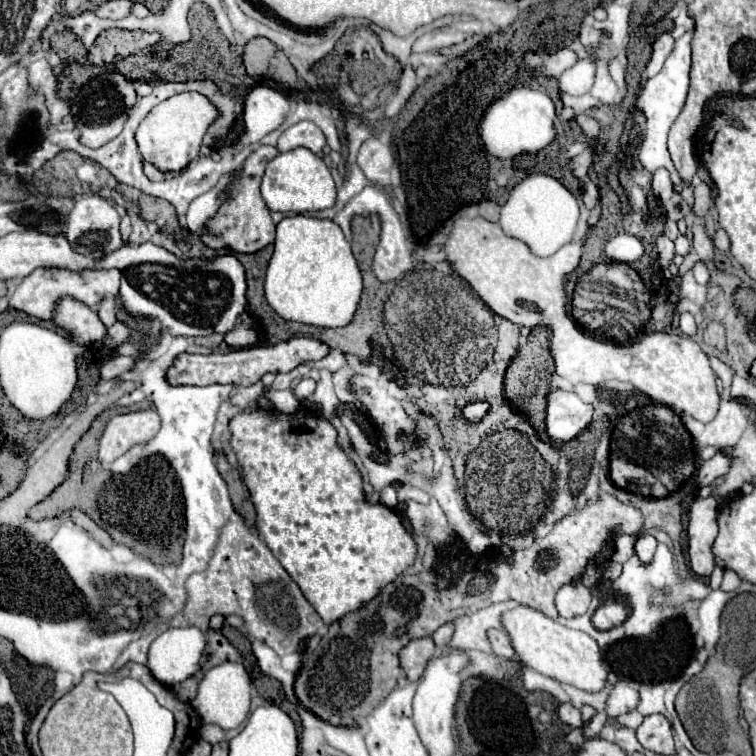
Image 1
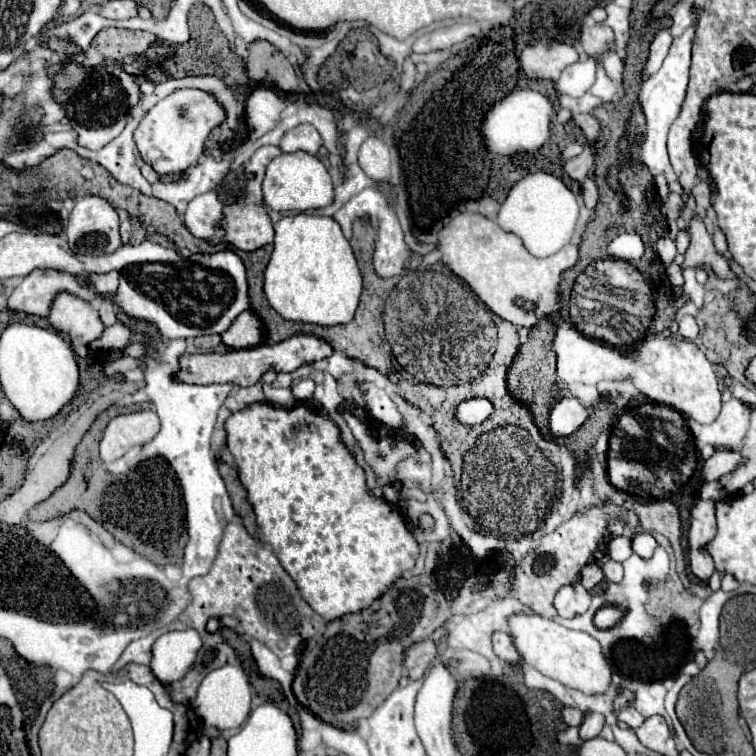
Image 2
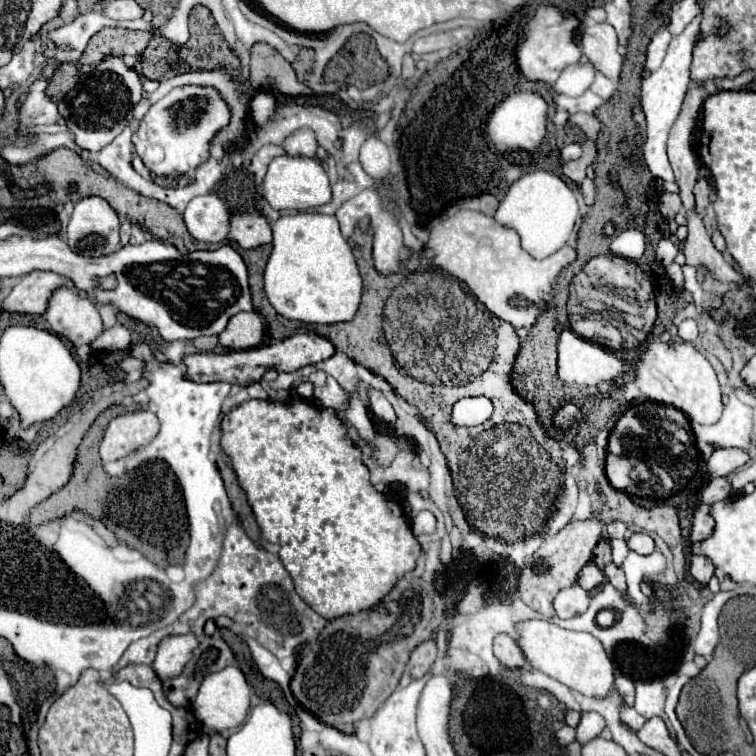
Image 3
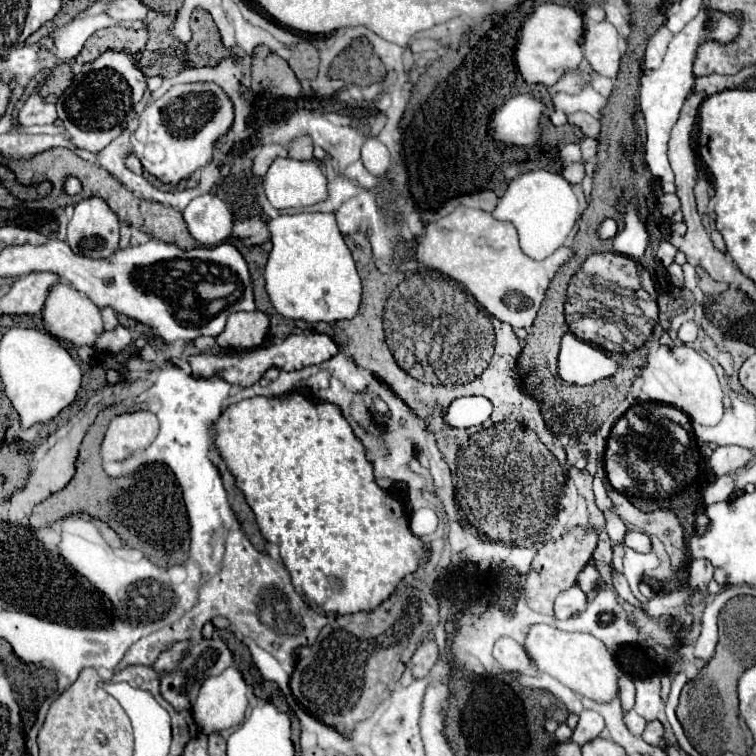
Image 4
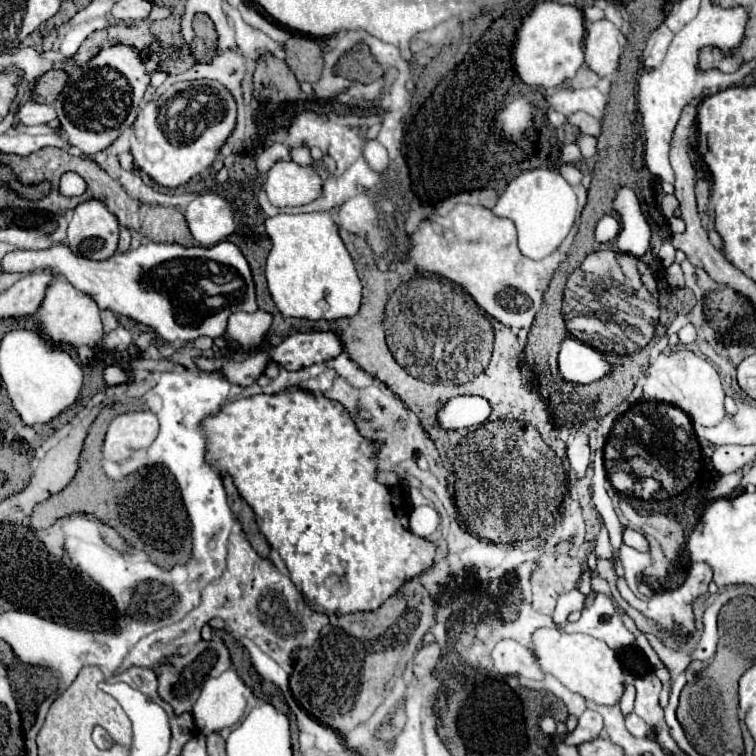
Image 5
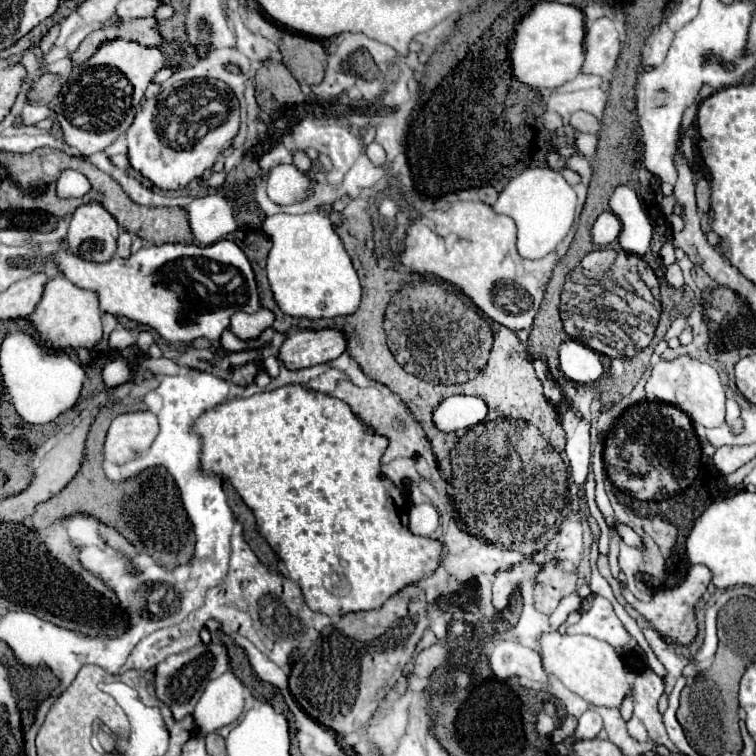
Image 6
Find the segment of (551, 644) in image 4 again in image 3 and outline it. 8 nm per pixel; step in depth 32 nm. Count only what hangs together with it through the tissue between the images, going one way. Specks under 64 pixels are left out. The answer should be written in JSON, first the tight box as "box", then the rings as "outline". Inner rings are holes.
{"box":[516,620,614,698],"outline":[[[524,620],[516,624],[518,630],[518,646],[526,658],[526,662],[540,670],[542,674],[566,684],[572,690],[582,692],[584,696],[604,698],[614,688],[614,664],[606,656],[600,640],[586,632],[572,632],[560,628],[548,620]]]}

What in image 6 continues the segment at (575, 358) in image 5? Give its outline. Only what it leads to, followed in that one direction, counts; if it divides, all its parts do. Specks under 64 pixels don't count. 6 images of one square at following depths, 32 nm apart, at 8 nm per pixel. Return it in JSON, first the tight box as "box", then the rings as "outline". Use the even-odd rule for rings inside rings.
{"box":[560,340,604,384],"outline":[[[566,340],[560,346],[560,372],[576,384],[592,384],[604,374],[600,354],[578,340]]]}

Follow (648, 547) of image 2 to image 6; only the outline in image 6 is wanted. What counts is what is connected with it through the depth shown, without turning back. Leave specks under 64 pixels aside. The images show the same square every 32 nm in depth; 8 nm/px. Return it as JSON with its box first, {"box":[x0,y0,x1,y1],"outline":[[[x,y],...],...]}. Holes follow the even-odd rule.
{"box":[616,524,642,548],"outline":[[[618,524],[616,530],[618,530],[618,534],[622,536],[624,544],[634,546],[634,548],[642,548],[642,538],[640,538],[632,528],[628,528],[628,526],[624,526],[624,524]]]}

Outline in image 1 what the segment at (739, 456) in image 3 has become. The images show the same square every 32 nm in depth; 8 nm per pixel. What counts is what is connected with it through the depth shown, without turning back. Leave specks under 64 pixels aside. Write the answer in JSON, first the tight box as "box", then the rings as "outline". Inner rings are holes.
{"box":[696,452,730,488],"outline":[[[718,452],[714,458],[702,462],[700,470],[698,470],[698,476],[696,476],[696,482],[698,482],[698,488],[704,488],[708,484],[712,484],[716,478],[724,476],[728,470],[730,470],[730,456],[728,454],[722,454]]]}

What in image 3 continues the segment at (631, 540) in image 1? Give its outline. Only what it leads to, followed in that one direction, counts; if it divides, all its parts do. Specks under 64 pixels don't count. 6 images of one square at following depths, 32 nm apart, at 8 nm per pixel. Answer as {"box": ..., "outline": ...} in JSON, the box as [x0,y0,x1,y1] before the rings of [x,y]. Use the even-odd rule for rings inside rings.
{"box":[610,540,630,566],"outline":[[[610,540],[610,548],[612,548],[612,560],[620,566],[622,562],[624,562],[624,558],[628,556],[628,552],[630,552],[630,548],[628,548],[628,544],[626,544],[626,540]]]}

